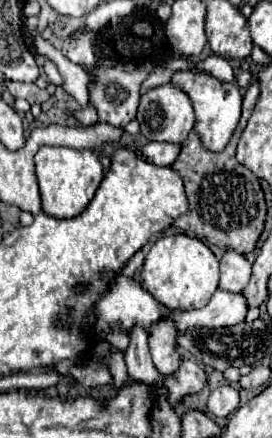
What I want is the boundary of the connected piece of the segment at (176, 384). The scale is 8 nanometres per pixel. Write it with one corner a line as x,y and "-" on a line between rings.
183,359
181,369
173,377
165,379
165,387
169,387
169,399
173,399
173,403
181,401
189,393
201,391
205,383
207,383
205,367
193,359

